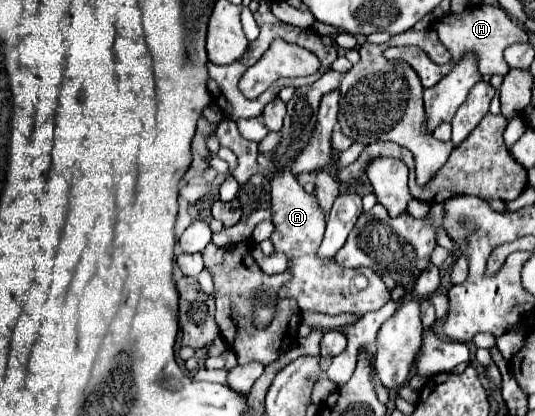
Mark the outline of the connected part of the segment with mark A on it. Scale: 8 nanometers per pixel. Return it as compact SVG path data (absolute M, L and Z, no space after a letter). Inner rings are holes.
M260 153L258 165L262 167L264 173L268 173L274 179L272 189L270 189L274 233L270 235L270 241L274 243L276 253L282 253L288 257L288 271L292 273L292 277L284 285L286 297L296 299L302 311L318 311L318 313L328 313L328 315L338 315L338 313L364 315L364 313L378 311L380 307L384 307L386 301L390 299L390 291L386 289L384 281L378 277L376 271L368 267L344 269L344 267L338 267L334 261L322 263L322 259L318 259L316 251L324 237L326 215L318 207L316 197L306 193L290 171L272 173L270 153L268 155Z

